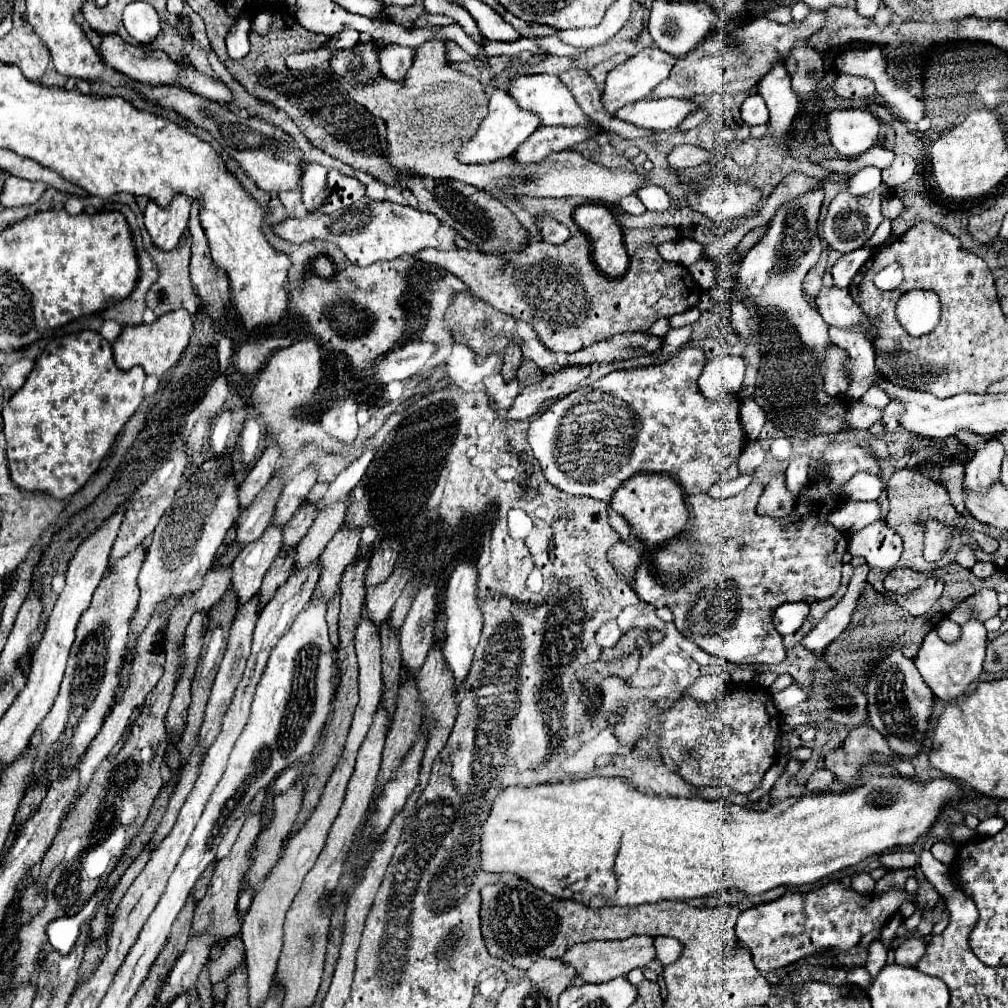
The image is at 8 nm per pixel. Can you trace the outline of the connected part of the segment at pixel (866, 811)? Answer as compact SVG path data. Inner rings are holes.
M871 776L865 786L855 788L851 792L843 794L809 794L801 798L787 798L777 802L775 806L767 808L765 812L753 812L743 806L735 806L731 802L721 800L697 800L697 798L663 798L663 796L649 796L643 792L637 792L629 782L623 778L589 778L589 780L577 780L577 782L557 782L557 784L539 784L531 788L519 788L511 786L499 792L499 796L493 802L493 810L483 824L481 834L481 862L483 870L487 872L513 872L529 880L535 888L545 890L551 896L557 898L571 898L575 902L587 904L591 908L601 906L639 906L649 902L661 902L661 900L689 900L689 898L701 898L711 896L721 888L737 888L747 894L761 894L777 886L801 886L817 882L823 876L829 876L841 868L855 866L857 862L865 860L867 856L881 854L897 844L907 846L913 844L919 836L925 836L933 822L937 820L939 810L949 800L959 798L959 788L947 780L931 780L923 784L921 780L909 780L901 776ZM743 862L749 862L749 868L743 868Z

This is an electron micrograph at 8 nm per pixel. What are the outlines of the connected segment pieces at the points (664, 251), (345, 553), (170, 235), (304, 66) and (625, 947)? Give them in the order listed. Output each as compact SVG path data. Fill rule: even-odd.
M685 238L685 240L661 244L659 254L669 262L673 260L673 262L681 262L683 266L691 266L699 260L699 256L703 256L703 246L691 238Z
M345 526L333 536L333 540L327 544L323 554L319 556L319 566L321 566L321 576L315 586L315 598L325 598L331 600L339 592L339 582L341 574L349 564L355 560L355 552L361 540L361 530L347 530Z
M183 196L173 198L169 208L161 208L157 202L149 200L145 210L145 228L151 236L153 246L161 250L173 250L187 228L189 210L191 202Z
M309 50L305 54L291 54L287 58L287 66L291 66L291 70L299 70L299 72L303 72L303 70L331 72L329 58L331 58L329 50Z
M631 936L627 940L599 940L599 942L583 942L569 948L569 952L561 958L569 966L573 966L583 982L609 982L619 976L627 976L633 968L643 968L651 960L655 960L655 946L651 936Z

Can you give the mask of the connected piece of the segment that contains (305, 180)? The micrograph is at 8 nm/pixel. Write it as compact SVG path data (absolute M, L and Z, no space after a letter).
M305 162L303 174L301 174L301 192L303 192L303 204L305 204L307 212L311 212L311 214L317 212L315 208L323 200L325 182L327 182L327 168L323 168L321 164Z

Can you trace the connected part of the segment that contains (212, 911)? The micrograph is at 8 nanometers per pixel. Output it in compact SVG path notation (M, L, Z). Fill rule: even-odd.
M261 812L257 814L247 814L245 816L245 824L239 832L239 838L233 846L233 850L229 852L227 858L223 858L219 864L217 864L217 870L209 882L209 890L205 894L205 898L197 904L195 908L195 918L193 918L193 926L191 926L191 934L197 936L197 934L203 934L205 930L213 930L219 938L221 936L233 936L233 934L241 934L241 916L239 912L235 910L237 906L237 896L239 896L239 884L241 884L241 878L243 874L249 870L251 866L251 852L255 848L255 840L259 836L259 830L261 830Z

